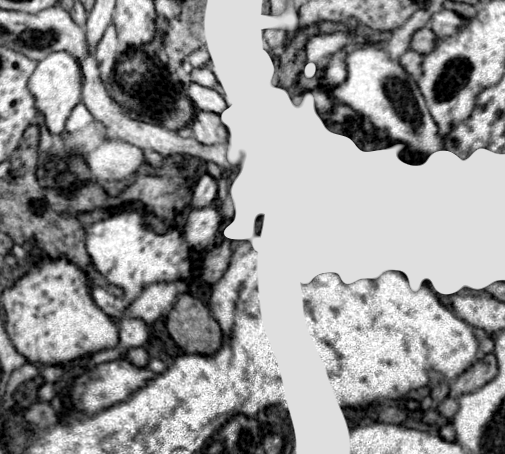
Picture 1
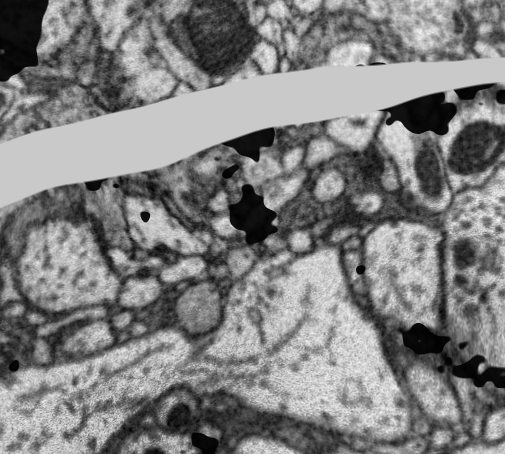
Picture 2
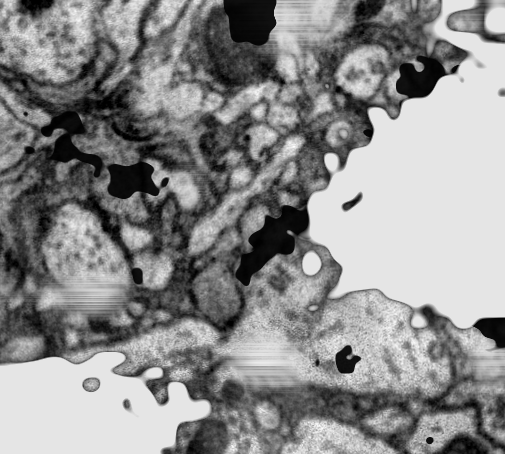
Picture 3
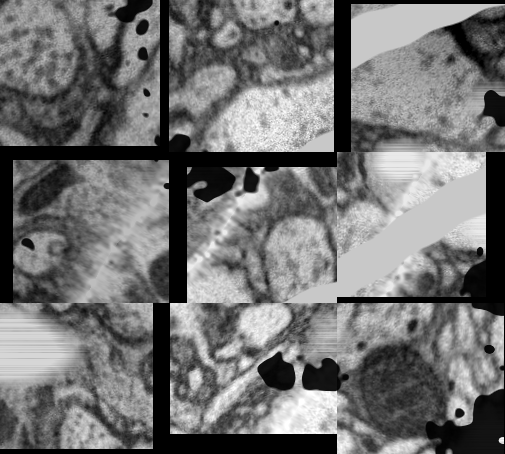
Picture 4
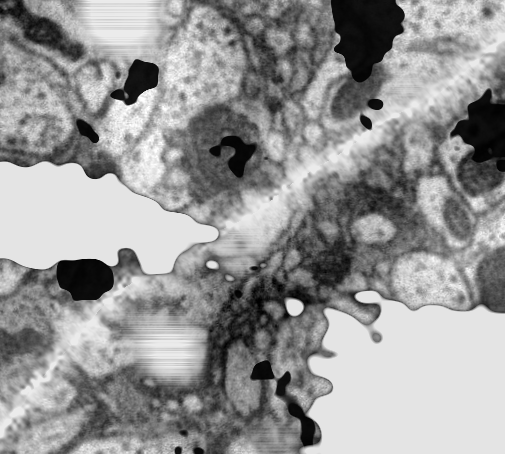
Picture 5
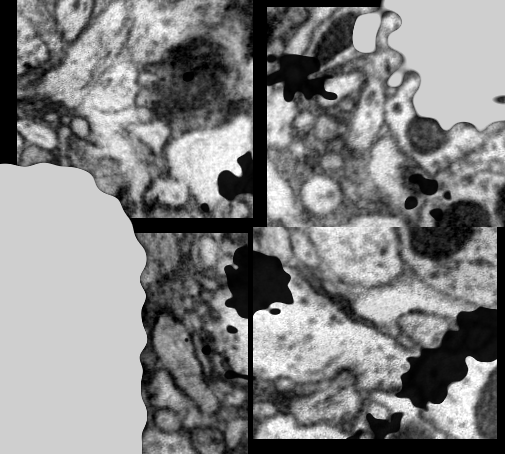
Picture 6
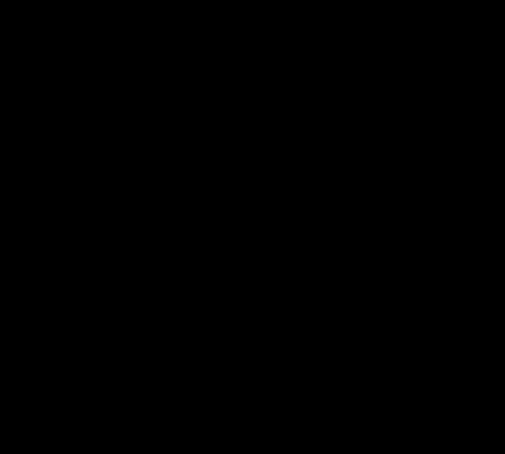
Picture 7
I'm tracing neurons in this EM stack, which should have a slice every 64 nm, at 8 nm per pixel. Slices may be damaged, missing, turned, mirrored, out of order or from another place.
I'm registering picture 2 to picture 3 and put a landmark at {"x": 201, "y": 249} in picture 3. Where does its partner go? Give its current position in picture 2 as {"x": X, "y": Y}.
{"x": 194, "y": 274}

